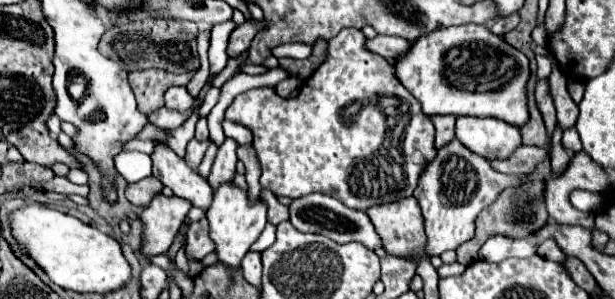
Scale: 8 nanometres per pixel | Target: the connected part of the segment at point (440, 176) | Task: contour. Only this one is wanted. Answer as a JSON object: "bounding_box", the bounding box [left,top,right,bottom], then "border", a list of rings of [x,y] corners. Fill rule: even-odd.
{"bounding_box":[413,140,523,258],"border":[[[453,140],[441,148],[435,160],[427,166],[427,172],[423,172],[419,186],[413,192],[423,214],[427,236],[423,254],[427,258],[441,256],[445,250],[457,250],[463,242],[471,240],[475,236],[475,216],[487,208],[487,204],[491,204],[503,188],[519,186],[521,182],[523,176],[501,176],[501,172],[489,168],[485,158],[467,150],[459,140]]]}

